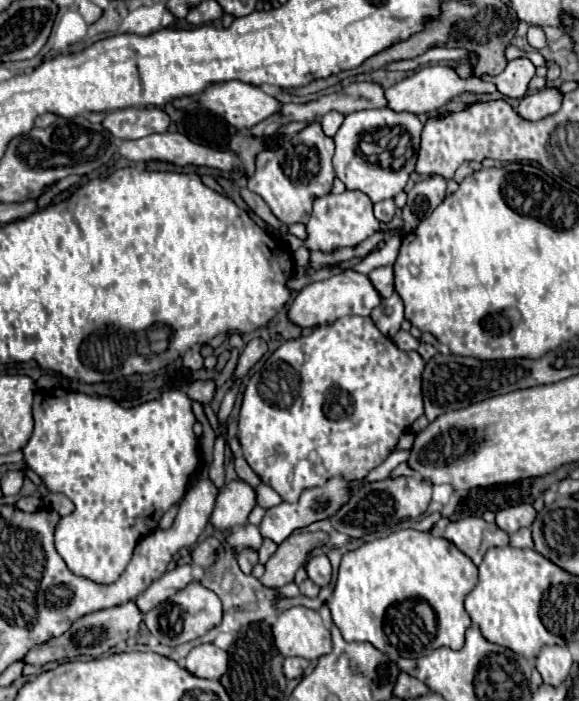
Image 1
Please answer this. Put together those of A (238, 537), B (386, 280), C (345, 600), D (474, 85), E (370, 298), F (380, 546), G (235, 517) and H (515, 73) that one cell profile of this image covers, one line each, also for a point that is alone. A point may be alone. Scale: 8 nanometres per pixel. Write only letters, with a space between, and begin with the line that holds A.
A
B
C F
D
E
G
H

